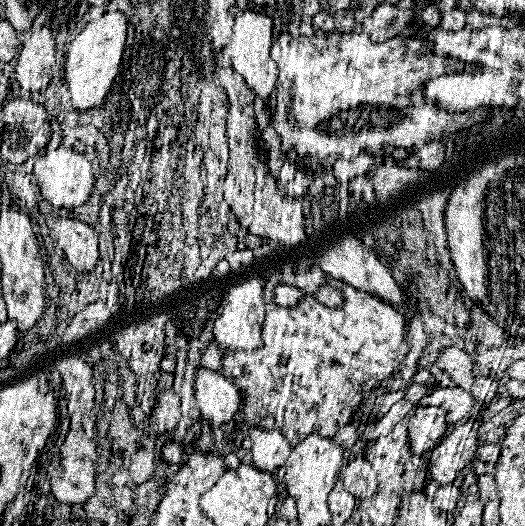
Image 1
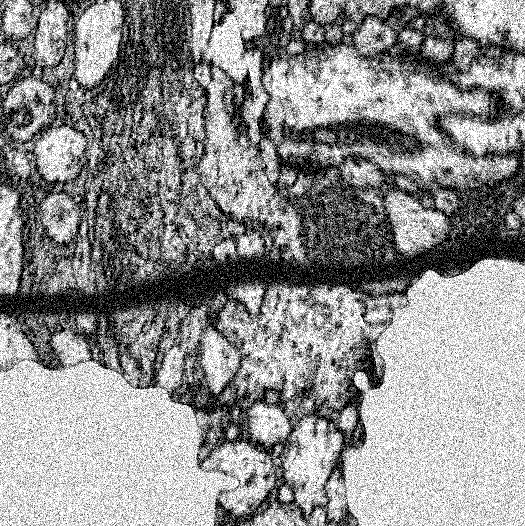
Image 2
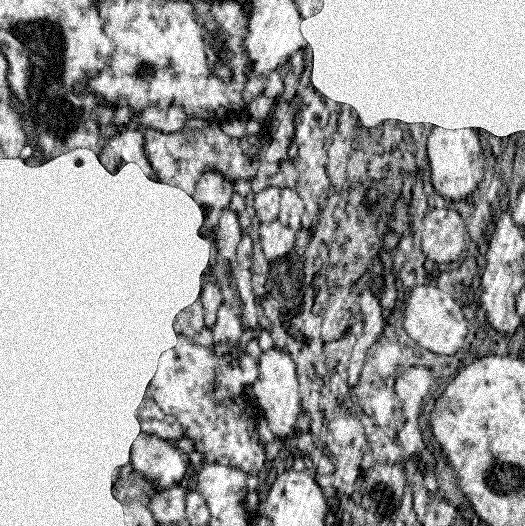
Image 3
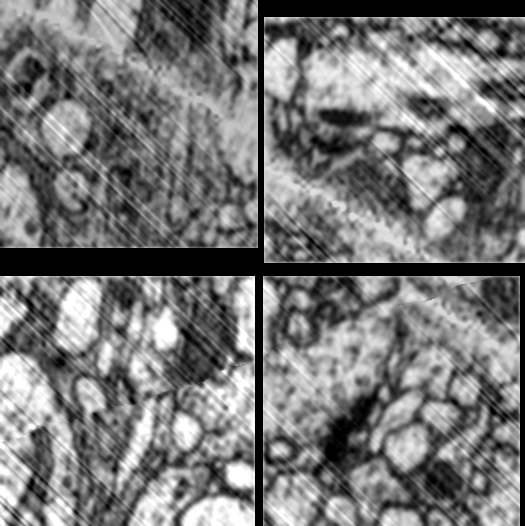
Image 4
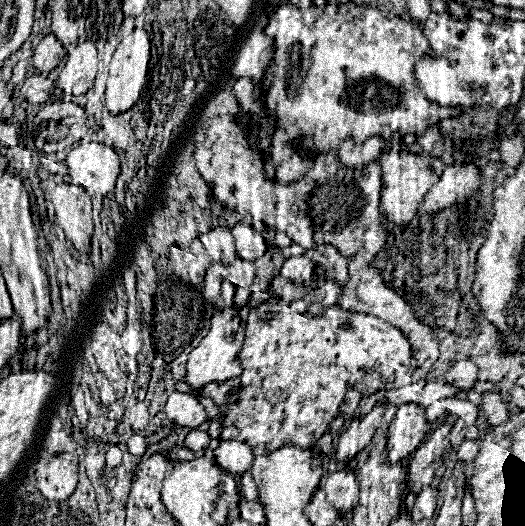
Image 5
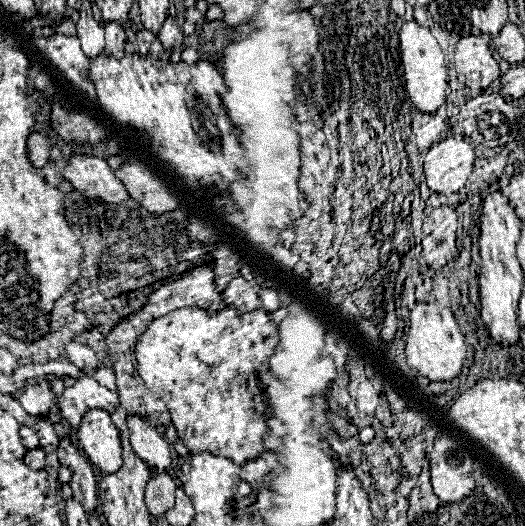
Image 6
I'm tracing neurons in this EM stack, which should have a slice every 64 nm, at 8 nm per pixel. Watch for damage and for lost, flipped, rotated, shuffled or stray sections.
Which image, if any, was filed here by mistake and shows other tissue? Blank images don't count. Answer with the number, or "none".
none

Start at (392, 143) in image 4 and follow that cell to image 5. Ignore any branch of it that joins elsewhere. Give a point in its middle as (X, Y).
(358, 156)

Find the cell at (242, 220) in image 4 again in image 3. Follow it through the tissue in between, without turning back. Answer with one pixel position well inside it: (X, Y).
(291, 207)

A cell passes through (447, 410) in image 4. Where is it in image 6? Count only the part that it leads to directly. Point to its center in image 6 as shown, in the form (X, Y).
(88, 394)

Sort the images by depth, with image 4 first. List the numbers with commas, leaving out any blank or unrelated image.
4, 2, 1, 5, 6, 3

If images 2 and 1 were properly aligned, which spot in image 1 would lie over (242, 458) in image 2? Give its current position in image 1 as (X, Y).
(249, 483)

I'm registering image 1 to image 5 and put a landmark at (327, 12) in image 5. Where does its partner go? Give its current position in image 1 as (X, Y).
(316, 44)

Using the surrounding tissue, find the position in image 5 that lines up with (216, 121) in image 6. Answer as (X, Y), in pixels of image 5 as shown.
(284, 60)

